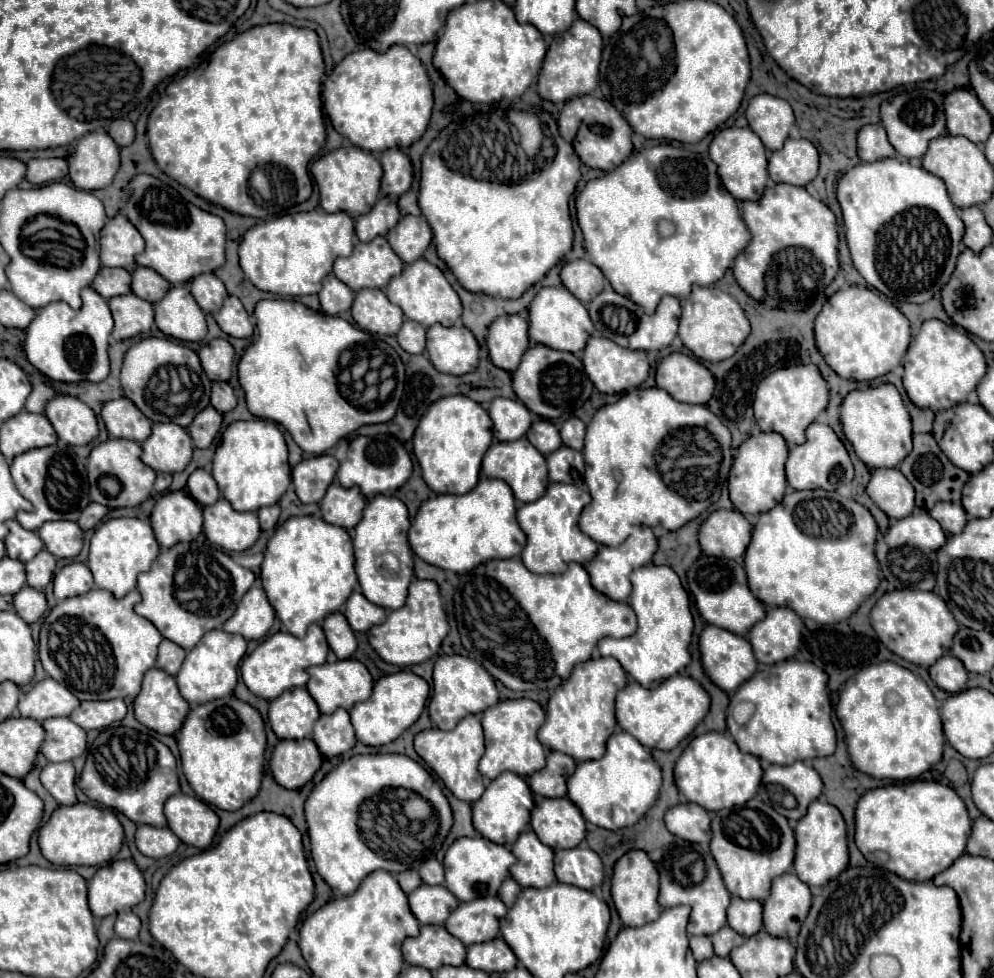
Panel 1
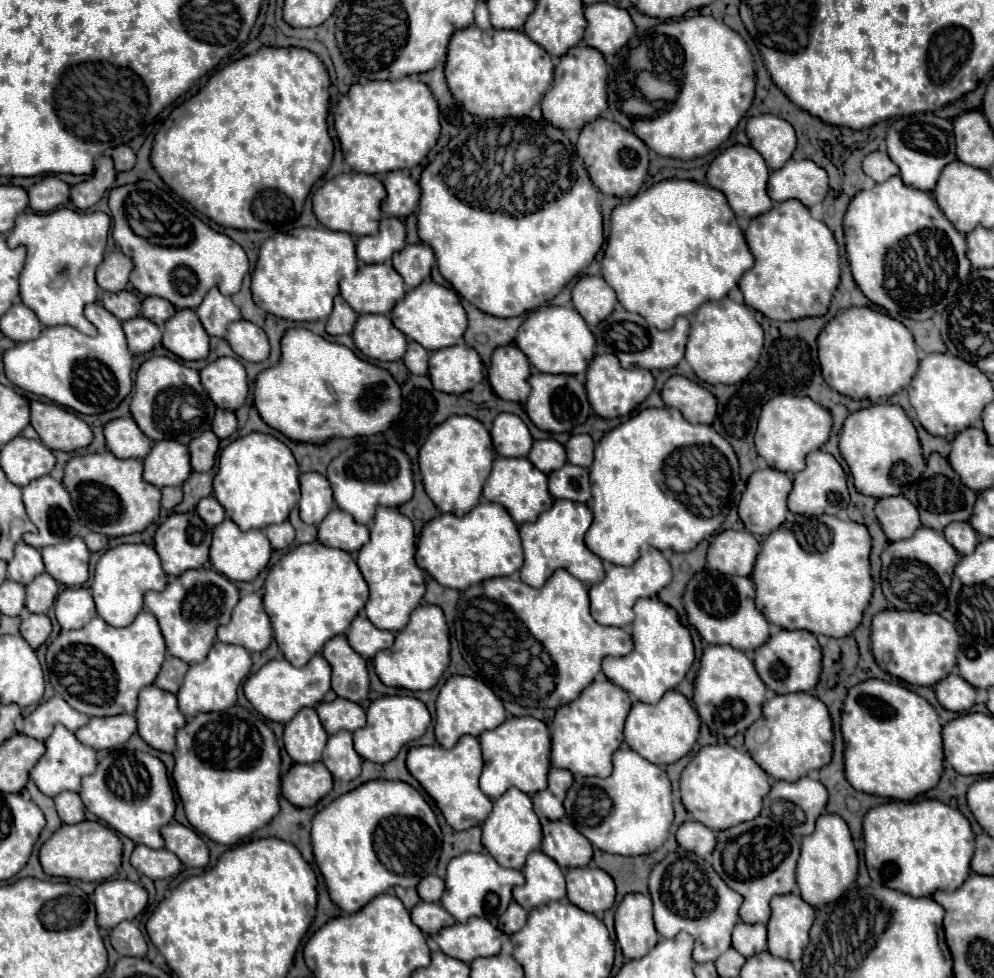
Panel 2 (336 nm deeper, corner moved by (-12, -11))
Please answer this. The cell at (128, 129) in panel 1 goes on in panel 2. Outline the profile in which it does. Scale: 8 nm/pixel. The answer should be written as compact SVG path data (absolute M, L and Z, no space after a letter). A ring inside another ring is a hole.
M121 144L121 146L117 146L113 150L113 160L115 160L115 168L119 172L123 172L123 170L131 170L135 166L137 156L135 156L135 152L127 144Z

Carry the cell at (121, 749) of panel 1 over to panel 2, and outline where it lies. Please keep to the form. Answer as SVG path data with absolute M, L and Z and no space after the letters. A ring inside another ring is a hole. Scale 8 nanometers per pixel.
M111 750L97 764L95 774L85 776L79 796L89 812L93 812L99 820L107 822L123 836L131 838L135 844L145 844L149 848L165 846L161 826L173 820L175 794L167 776L167 768L159 758L139 750Z

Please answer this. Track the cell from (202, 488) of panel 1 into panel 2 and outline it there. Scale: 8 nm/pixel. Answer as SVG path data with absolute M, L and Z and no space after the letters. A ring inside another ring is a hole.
M207 496L207 498L201 498L195 512L205 520L205 524L209 524L211 528L217 526L223 518L225 518L225 510L223 506L217 502L215 496Z

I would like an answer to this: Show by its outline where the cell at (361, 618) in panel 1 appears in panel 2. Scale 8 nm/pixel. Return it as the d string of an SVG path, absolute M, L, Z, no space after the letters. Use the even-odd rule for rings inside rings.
M359 614L347 632L349 644L353 646L355 652L359 652L363 658L373 658L375 652L391 648L393 646L393 634L387 630L375 628L367 616Z

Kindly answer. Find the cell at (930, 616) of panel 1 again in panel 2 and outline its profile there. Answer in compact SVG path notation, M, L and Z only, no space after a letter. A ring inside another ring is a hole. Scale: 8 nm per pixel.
M887 608L873 618L871 626L871 650L877 664L907 684L935 686L957 664L959 634L949 620L935 612L923 614L913 610Z

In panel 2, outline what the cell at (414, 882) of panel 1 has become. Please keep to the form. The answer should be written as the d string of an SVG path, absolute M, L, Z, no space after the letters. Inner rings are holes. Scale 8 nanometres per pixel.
M395 888L395 894L405 904L407 910L411 910L413 906L417 906L421 902L421 898L419 898L419 894L417 894L415 888Z

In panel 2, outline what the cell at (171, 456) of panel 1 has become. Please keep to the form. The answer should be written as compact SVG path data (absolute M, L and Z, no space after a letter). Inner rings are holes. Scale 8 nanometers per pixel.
M161 440L153 444L153 450L143 460L143 478L157 486L181 486L193 472L187 446L177 440Z

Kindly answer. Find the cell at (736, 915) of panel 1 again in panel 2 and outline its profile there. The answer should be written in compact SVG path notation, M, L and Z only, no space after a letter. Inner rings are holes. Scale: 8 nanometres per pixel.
M737 922L733 928L733 948L737 948L745 958L767 950L767 926Z

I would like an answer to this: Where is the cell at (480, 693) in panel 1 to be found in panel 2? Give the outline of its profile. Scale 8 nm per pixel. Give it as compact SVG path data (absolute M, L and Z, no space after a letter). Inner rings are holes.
M451 676L441 688L435 708L437 708L435 736L443 748L453 748L457 740L465 734L479 736L485 730L493 730L507 718L507 712L501 700L493 694L493 690L485 682L471 676Z

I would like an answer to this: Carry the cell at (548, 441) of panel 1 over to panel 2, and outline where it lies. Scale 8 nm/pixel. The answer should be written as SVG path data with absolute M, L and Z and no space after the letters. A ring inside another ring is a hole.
M551 438L535 440L527 458L533 460L533 464L537 464L537 468L541 468L541 472L545 474L561 468L567 462L565 448L557 440L551 440Z

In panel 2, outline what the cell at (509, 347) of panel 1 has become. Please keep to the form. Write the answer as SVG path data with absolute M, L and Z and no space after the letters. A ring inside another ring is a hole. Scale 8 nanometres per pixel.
M515 344L501 346L493 352L493 362L489 368L489 384L499 398L525 404L531 392L527 382L529 374L531 364Z

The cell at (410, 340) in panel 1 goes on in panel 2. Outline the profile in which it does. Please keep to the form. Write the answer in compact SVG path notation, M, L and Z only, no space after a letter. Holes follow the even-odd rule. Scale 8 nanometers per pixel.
M409 342L407 352L403 356L405 366L409 368L411 374L427 374L429 370L429 352L419 344L419 342Z

